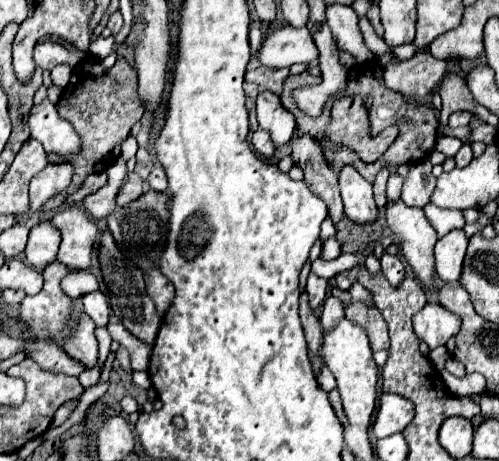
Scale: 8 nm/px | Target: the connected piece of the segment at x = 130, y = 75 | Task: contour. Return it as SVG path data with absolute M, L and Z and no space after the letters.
M120 58L112 68L100 66L98 60L82 60L76 66L76 74L72 74L70 84L64 88L56 108L58 114L68 120L82 138L82 152L76 158L48 155L48 164L74 164L72 184L66 190L72 192L84 184L86 176L94 172L94 166L110 166L116 160L120 144L128 138L132 126L142 118L144 108L138 98L138 72L124 58Z

